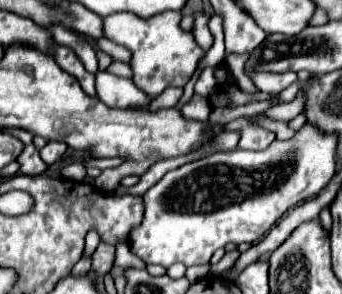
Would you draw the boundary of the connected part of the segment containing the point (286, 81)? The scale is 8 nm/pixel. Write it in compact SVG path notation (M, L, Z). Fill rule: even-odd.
M288 71L284 73L260 73L260 74L246 74L255 84L255 86L262 92L267 93L281 93L292 82L298 79L297 73Z

